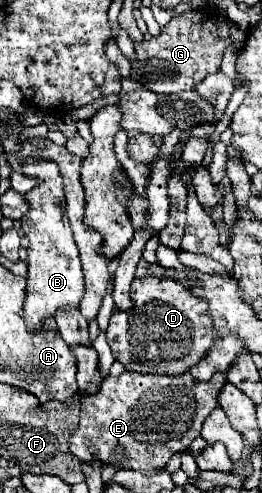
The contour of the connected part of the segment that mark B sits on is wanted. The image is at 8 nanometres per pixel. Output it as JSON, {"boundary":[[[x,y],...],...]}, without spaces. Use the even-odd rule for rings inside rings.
{"boundary":[[[26,158],[22,164],[24,176],[40,180],[40,184],[24,194],[30,210],[20,220],[22,230],[28,238],[28,278],[26,278],[26,300],[24,320],[28,326],[38,326],[44,318],[54,316],[62,304],[78,306],[84,294],[84,274],[78,258],[78,248],[72,238],[70,222],[66,216],[66,198],[62,196],[62,176],[58,166],[50,160]],[[40,188],[40,190],[38,190]]]}

